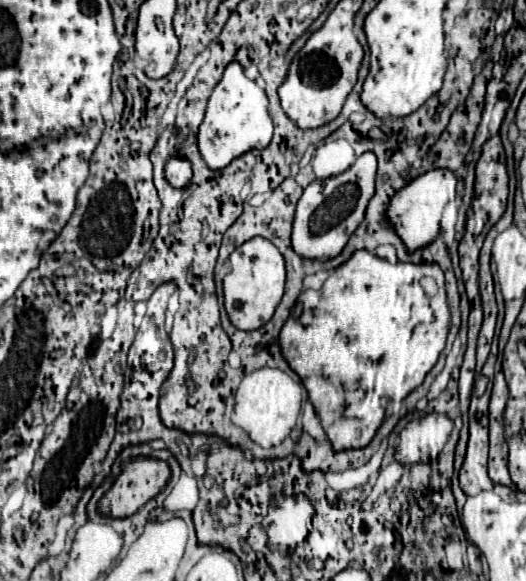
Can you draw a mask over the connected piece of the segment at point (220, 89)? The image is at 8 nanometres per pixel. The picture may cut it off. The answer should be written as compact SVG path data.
M229 63L221 81L215 85L209 105L205 111L205 119L199 127L199 151L205 163L211 169L223 169L231 163L231 159L247 153L251 149L263 149L269 145L273 135L273 123L267 113L267 95L265 91L251 79L245 77L243 67L239 63Z

